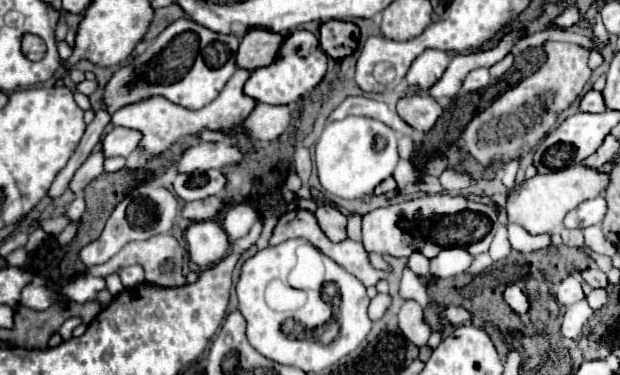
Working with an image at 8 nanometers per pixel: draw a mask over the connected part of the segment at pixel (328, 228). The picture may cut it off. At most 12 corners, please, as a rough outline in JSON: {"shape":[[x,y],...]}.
{"shape":[[320,205],[314,215],[330,241],[346,239],[346,215]]}

